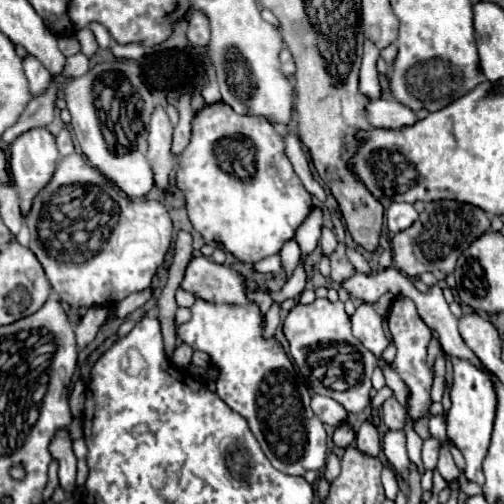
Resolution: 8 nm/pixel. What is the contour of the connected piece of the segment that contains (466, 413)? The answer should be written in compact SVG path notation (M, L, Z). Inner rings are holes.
M453 358L453 388L451 388L451 410L449 410L449 418L447 418L447 436L449 440L461 450L463 458L465 458L465 476L469 482L477 482L483 484L485 476L483 476L483 458L487 456L487 448L489 448L489 440L491 440L491 432L493 432L493 418L495 418L495 406L497 406L497 394L495 394L495 386L491 382L491 378L487 374L483 374L481 370L477 370L473 364Z

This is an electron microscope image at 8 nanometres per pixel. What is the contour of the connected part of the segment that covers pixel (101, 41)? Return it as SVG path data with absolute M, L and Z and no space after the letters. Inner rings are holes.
M91 22L89 28L93 30L99 48L109 48L109 44L111 44L111 34L109 34L109 30L107 30L103 24L99 24L99 22Z

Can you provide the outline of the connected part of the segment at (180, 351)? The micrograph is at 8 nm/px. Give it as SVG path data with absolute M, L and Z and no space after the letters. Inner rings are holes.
M181 344L175 348L175 354L173 354L173 364L177 366L187 366L191 362L191 354L193 354L193 348L189 344Z

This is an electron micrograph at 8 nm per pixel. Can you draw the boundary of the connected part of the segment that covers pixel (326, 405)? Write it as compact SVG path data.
M315 394L313 400L311 400L311 408L313 408L315 416L317 416L323 424L333 426L333 428L345 424L347 418L349 418L349 412L347 412L339 402L335 402L335 400L329 398L329 396L319 396L319 394Z

